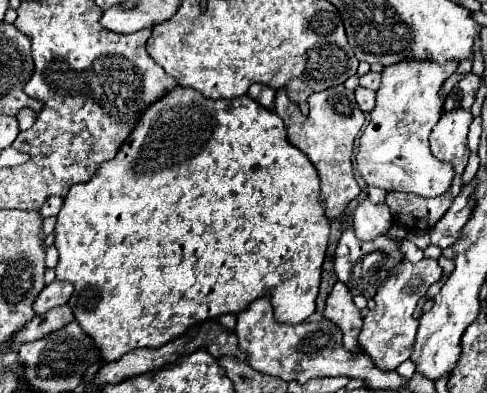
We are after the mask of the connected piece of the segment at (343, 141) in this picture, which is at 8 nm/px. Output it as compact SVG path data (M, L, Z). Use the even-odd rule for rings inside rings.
M345 86L329 88L325 92L317 92L309 96L309 116L303 118L297 106L275 106L275 112L281 116L287 128L289 142L299 148L315 166L321 180L321 204L325 206L325 216L335 220L343 214L347 204L359 196L359 186L353 176L351 156L353 156L353 142L365 124L365 114L357 106L353 92Z

